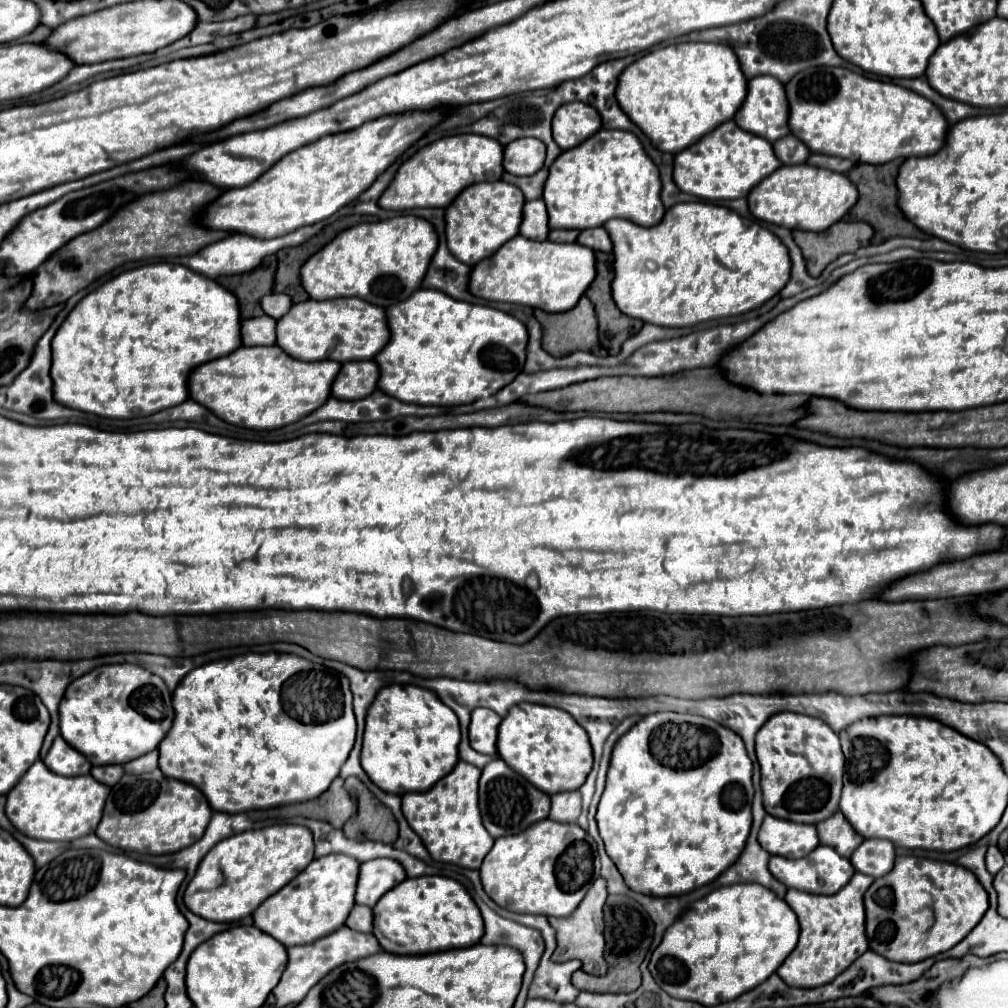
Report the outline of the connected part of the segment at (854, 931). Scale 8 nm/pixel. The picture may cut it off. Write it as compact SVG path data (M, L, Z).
M856 872L852 880L832 896L810 894L802 890L788 890L786 902L796 912L800 922L798 946L778 968L780 978L788 986L796 988L816 988L832 982L840 972L844 972L858 956L868 950L868 940L864 932L864 892L872 884L872 876Z

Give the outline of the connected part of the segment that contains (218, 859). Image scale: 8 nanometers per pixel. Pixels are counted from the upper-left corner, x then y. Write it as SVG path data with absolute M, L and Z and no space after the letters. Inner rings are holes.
M274 824L224 838L204 856L196 876L184 892L184 904L216 922L234 922L252 914L268 896L284 888L314 860L314 840L306 826Z

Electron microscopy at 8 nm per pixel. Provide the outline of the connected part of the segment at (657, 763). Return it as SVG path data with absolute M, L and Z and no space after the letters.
M658 712L658 714L648 714L644 716L636 726L632 726L614 746L612 758L610 758L610 768L608 768L608 778L606 778L606 788L598 804L596 812L596 822L600 828L600 836L604 840L606 852L616 864L616 868L622 872L624 882L628 888L640 892L640 894L652 894L652 896L678 896L686 894L698 886L704 886L718 878L730 864L736 862L740 852L744 850L746 838L750 834L750 824L752 824L752 814L750 814L750 804L754 798L754 788L752 788L752 760L746 754L744 742L740 736L736 736L730 728L724 728L722 724L694 716L694 714L676 714L676 712Z

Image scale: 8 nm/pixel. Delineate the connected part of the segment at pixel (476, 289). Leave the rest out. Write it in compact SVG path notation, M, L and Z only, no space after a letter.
M514 236L514 240L508 240L500 252L472 268L470 292L484 300L522 304L542 308L544 312L566 312L568 308L576 306L594 278L596 260L590 248L576 242L556 244L548 240L536 242L524 236Z

